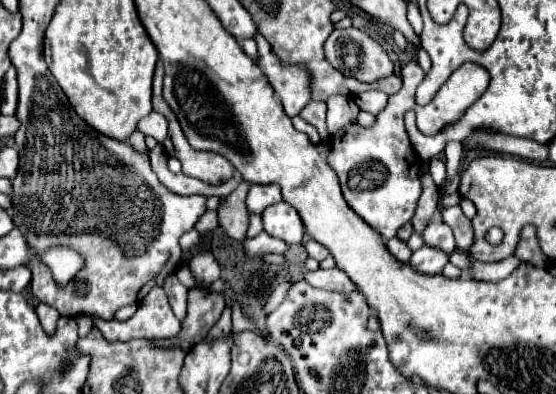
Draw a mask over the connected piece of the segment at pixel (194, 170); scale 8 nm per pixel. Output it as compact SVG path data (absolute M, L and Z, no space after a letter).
M158 62L156 64L156 72L154 72L154 96L152 96L152 104L154 110L160 112L162 116L166 116L170 128L168 128L168 140L172 144L172 154L180 160L182 164L182 172L198 178L206 184L222 184L226 180L232 178L234 174L234 166L220 154L212 154L212 152L204 152L204 150L194 150L188 140L182 134L182 128L178 124L176 114L170 110L170 106L166 104L166 100L162 98L162 78L164 78L164 68Z

